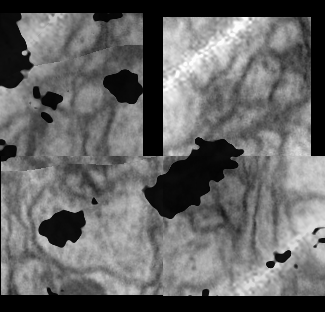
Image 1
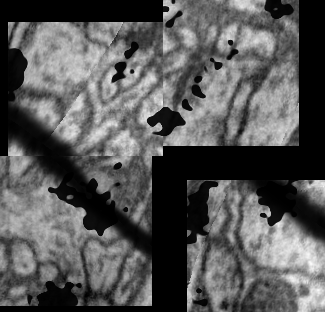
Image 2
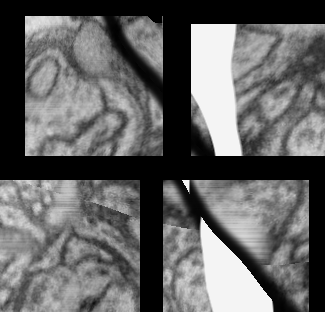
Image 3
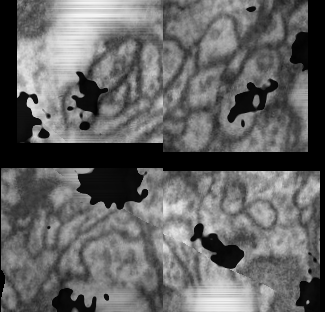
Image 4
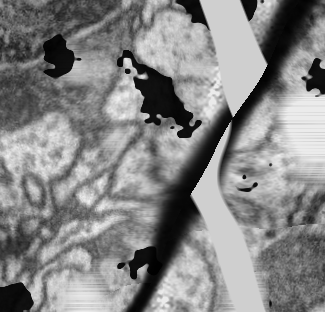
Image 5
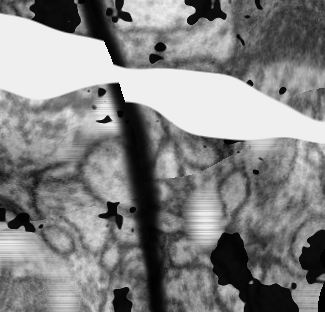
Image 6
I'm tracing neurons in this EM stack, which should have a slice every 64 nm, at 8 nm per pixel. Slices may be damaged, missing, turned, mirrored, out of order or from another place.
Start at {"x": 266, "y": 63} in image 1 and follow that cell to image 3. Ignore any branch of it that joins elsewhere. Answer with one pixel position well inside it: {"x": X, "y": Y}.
{"x": 312, "y": 149}

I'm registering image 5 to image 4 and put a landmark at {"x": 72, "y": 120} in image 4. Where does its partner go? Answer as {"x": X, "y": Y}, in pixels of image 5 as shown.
{"x": 53, "y": 203}

